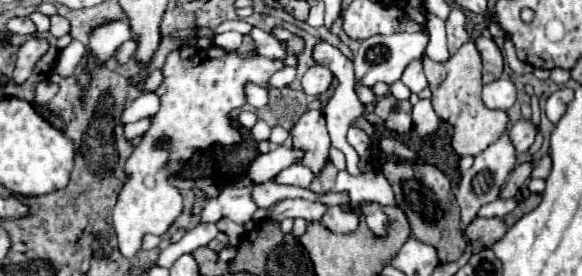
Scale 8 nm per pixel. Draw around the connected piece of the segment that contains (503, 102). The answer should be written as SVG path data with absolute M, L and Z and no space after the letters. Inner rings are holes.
M508 78L494 80L484 86L482 100L488 108L494 110L508 110L516 102L516 86Z

